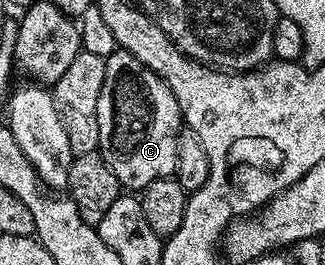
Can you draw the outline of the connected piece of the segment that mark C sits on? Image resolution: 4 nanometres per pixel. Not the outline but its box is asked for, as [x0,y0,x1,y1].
[99,51,183,190]

